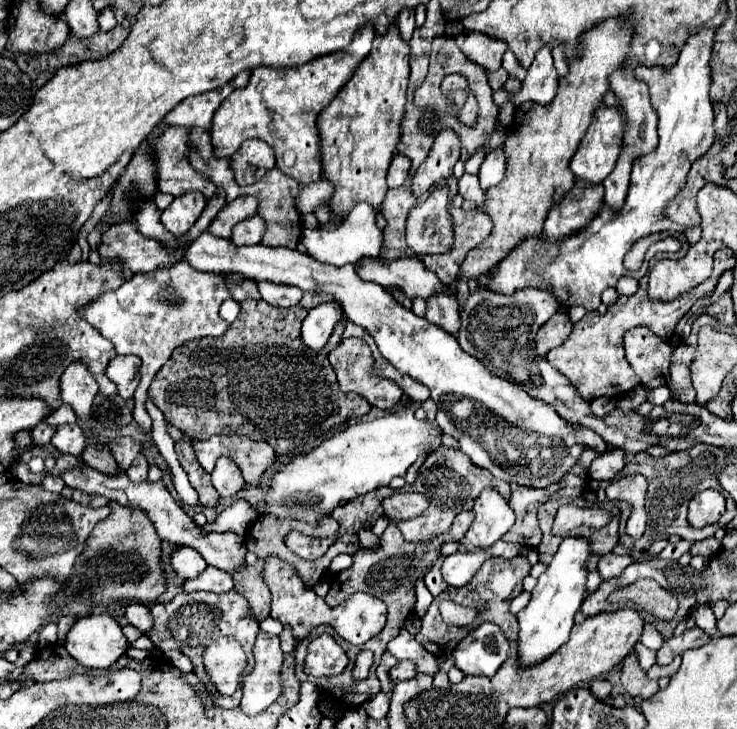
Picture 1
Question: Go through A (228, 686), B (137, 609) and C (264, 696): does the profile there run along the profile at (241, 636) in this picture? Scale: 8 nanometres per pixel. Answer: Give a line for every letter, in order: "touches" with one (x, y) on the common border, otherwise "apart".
A: touches (210, 674)
B: touches (153, 621)
C: touches (252, 650)

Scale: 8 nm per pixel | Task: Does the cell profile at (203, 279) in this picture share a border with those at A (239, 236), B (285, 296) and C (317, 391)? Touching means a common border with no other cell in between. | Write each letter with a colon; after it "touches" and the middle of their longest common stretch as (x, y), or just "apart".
A: apart
B: apart
C: touches (178, 347)

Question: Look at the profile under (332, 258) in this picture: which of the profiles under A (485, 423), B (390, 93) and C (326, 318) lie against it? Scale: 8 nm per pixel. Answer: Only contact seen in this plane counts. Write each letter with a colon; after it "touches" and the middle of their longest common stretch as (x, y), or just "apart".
A: touches (328, 263)
B: touches (359, 202)
C: apart

